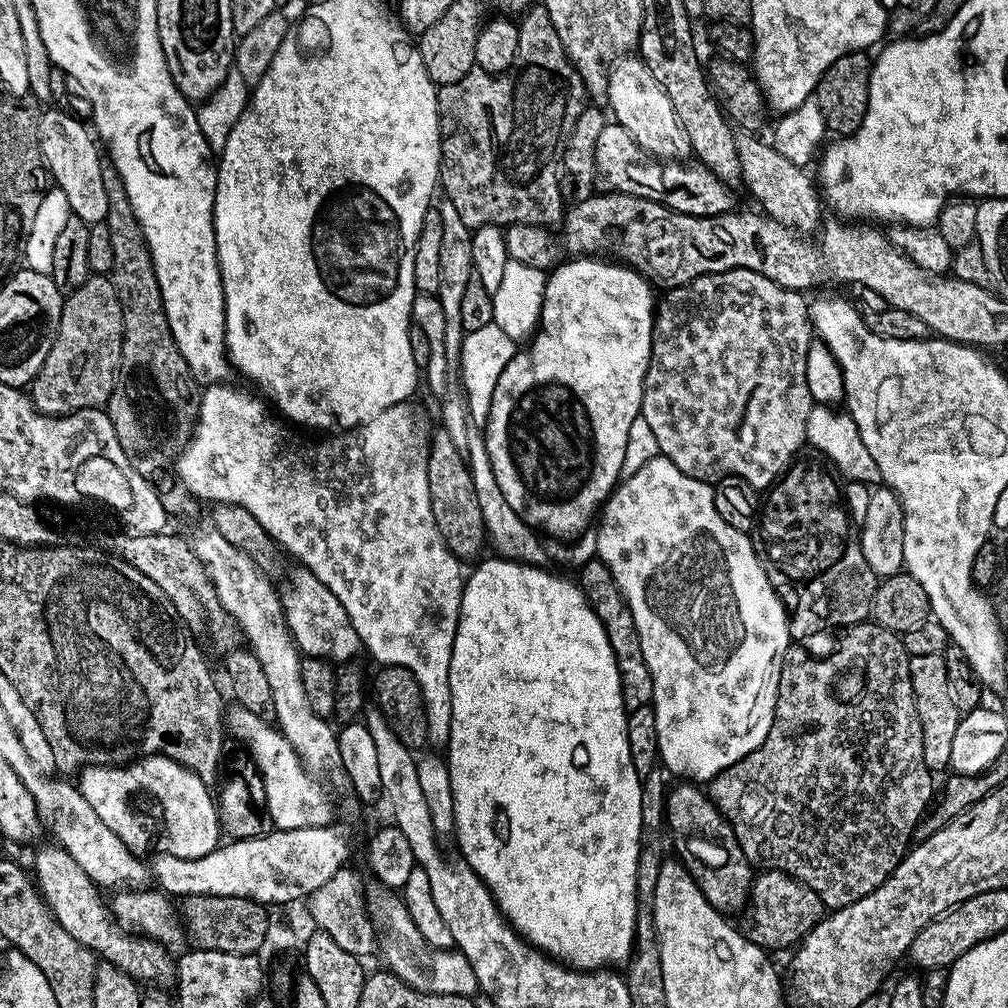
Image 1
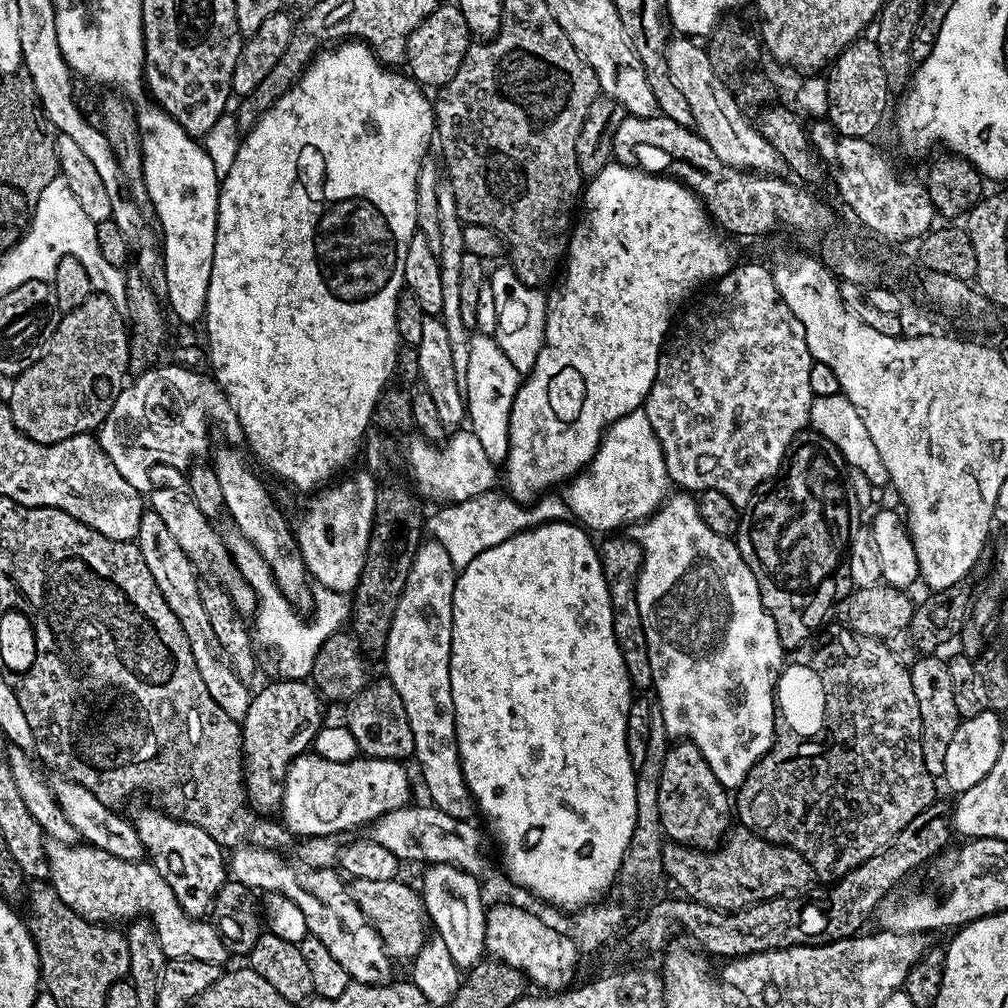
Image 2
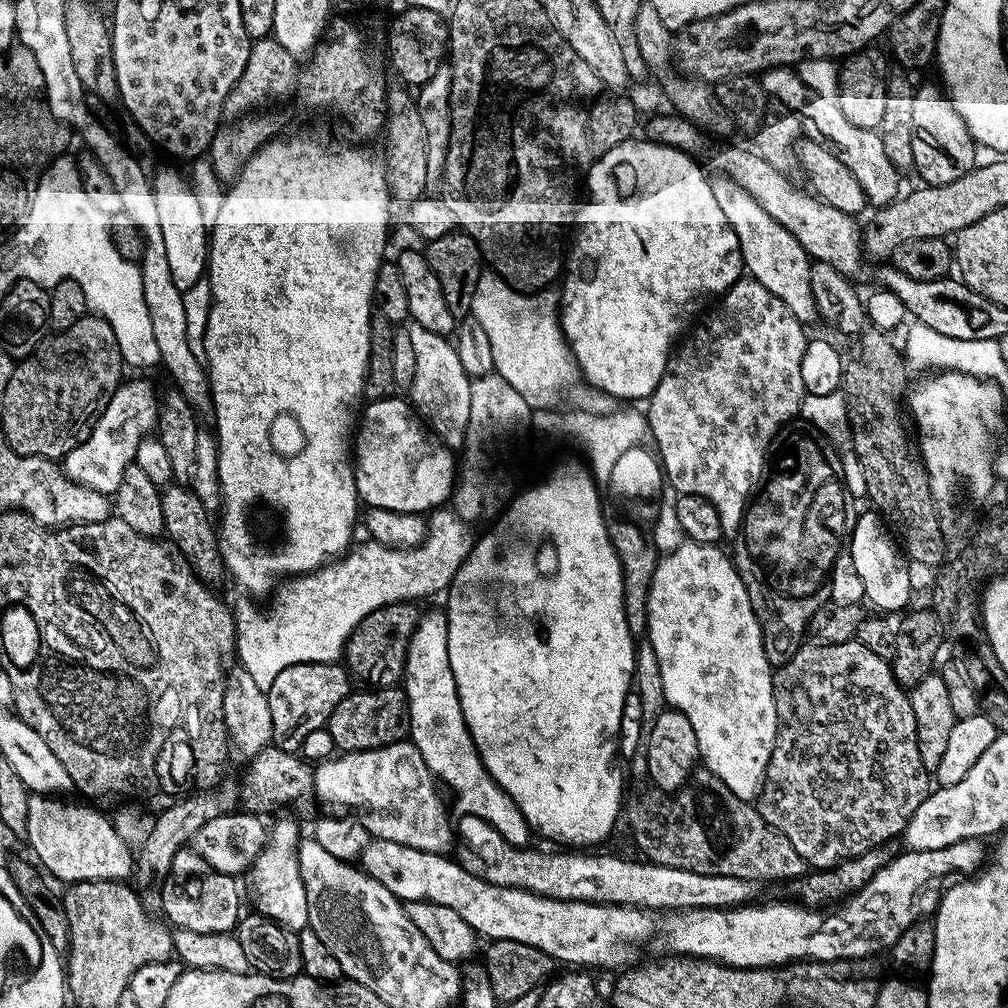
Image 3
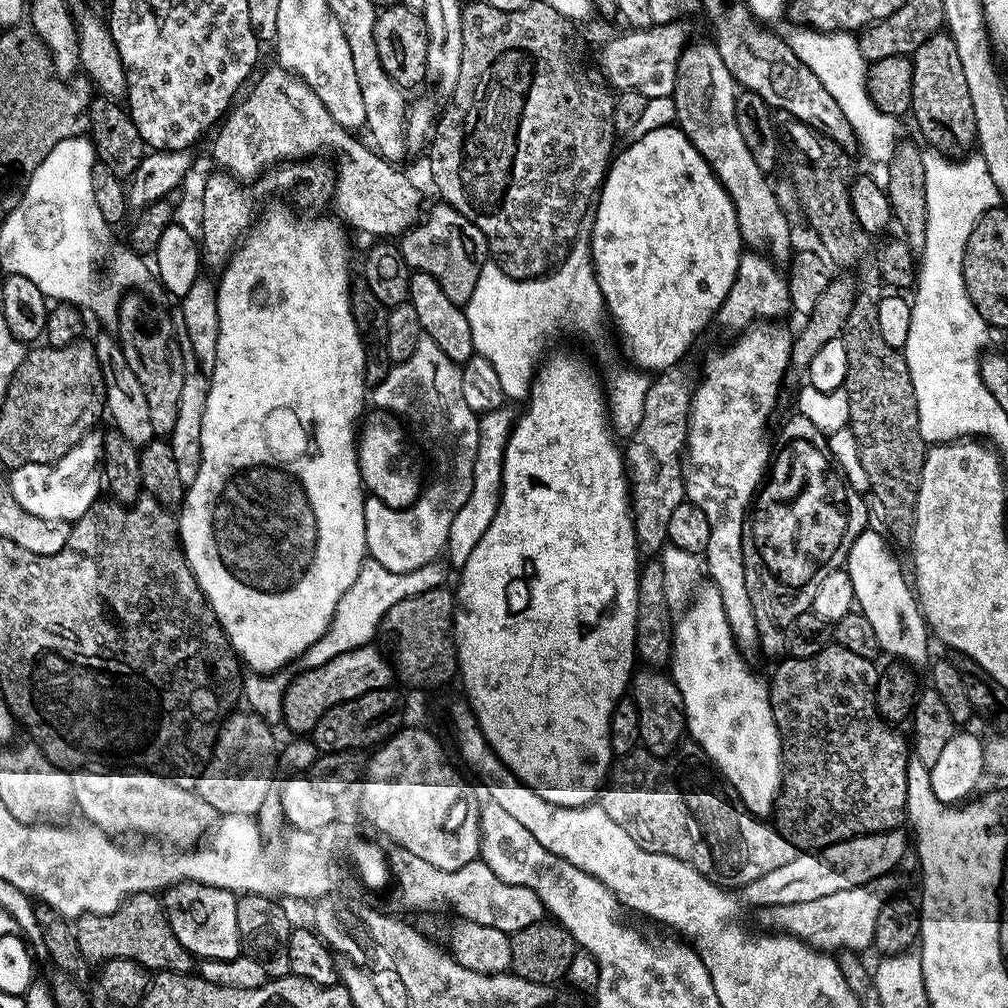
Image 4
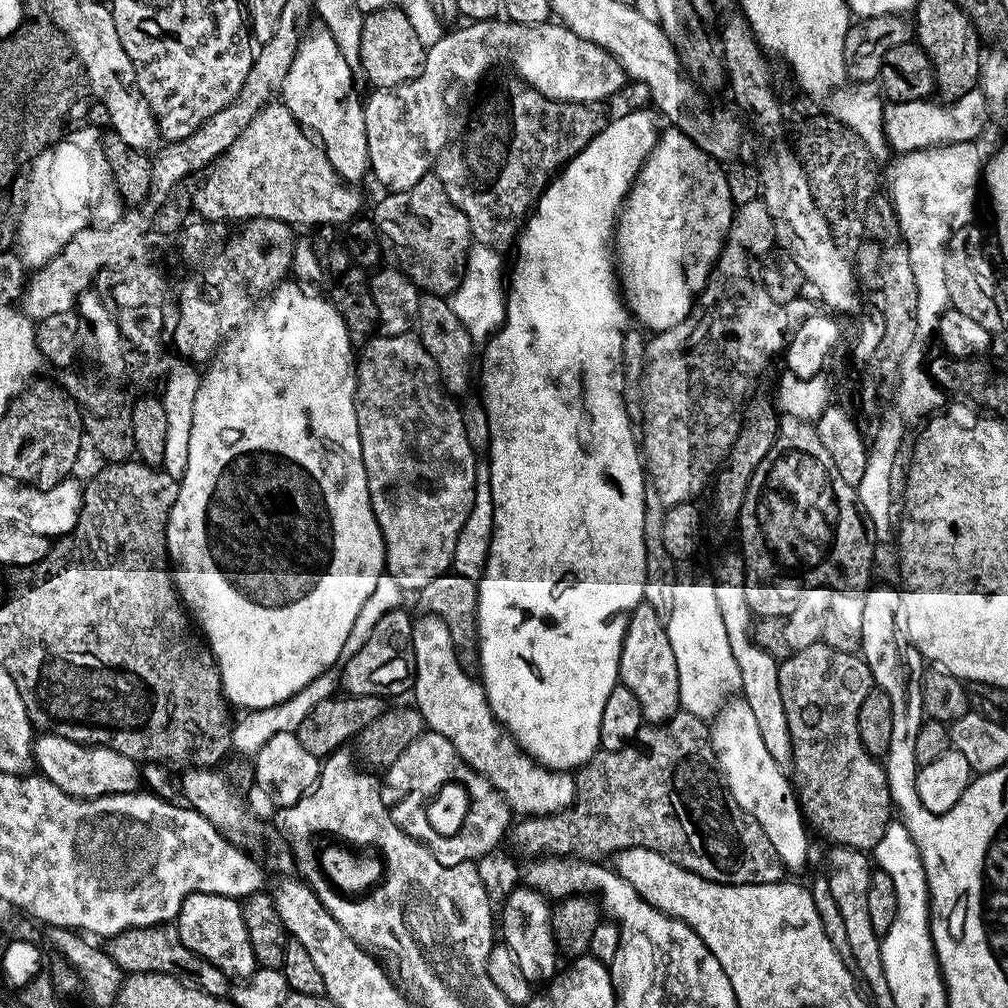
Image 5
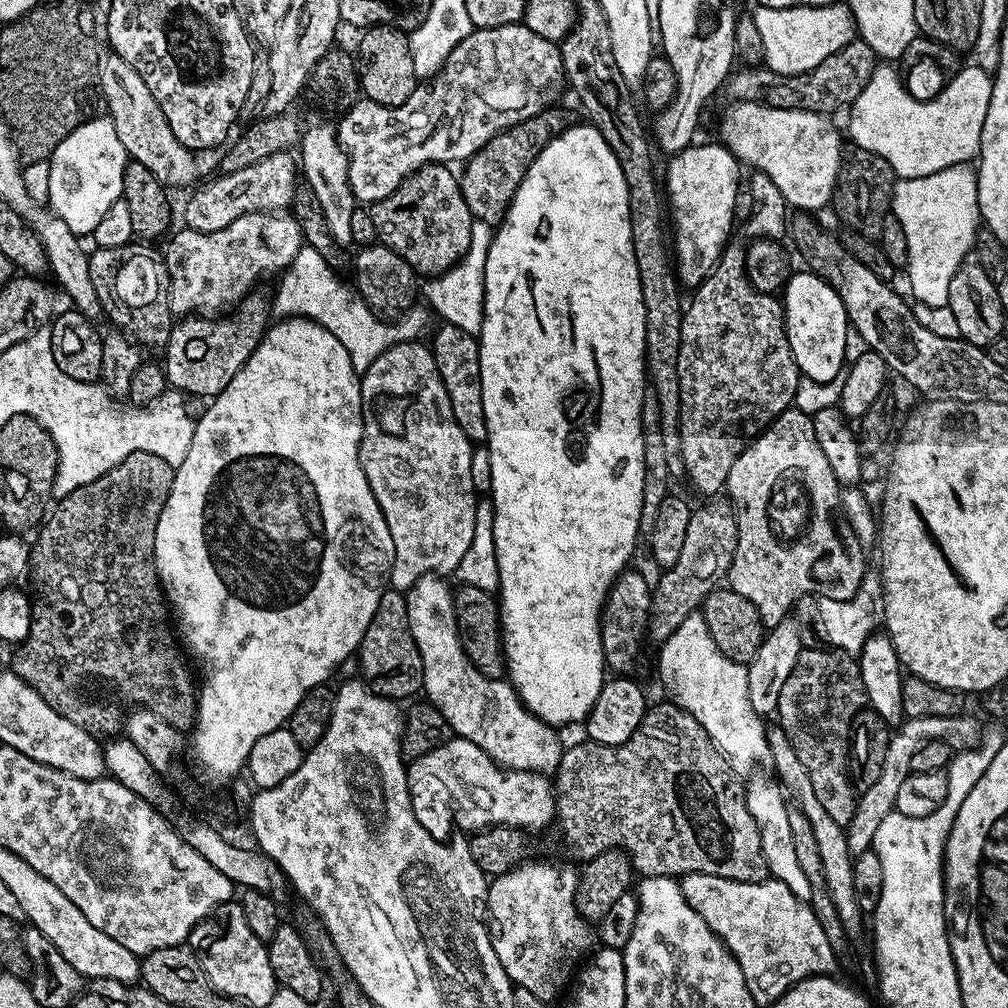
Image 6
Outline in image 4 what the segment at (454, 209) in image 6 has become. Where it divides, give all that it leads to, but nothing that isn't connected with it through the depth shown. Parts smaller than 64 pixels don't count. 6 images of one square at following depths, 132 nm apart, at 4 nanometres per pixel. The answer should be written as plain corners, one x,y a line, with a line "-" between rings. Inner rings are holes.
436,202
436,205
423,213
422,219
413,224
399,237
398,247
402,258
406,258
412,272
430,274
438,286
450,298
450,302
464,306
470,302
470,296
477,285
485,263
490,260
488,238
474,222
470,222
458,210
449,204

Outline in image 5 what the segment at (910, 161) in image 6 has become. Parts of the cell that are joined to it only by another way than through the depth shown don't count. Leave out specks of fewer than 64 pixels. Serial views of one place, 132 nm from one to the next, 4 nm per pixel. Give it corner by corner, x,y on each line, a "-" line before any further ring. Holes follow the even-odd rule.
979,90
967,92
962,98
951,102
915,100
914,102
889,103
884,110
884,133
893,153
914,152
918,148
935,148
938,144
975,141
976,135
989,119
984,96

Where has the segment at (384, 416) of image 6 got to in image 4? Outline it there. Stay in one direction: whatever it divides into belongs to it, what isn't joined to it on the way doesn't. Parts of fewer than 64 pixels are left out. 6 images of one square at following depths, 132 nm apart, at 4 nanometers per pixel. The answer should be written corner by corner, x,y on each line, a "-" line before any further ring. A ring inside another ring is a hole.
423,334
418,338
418,346
414,346
414,354
410,354
406,362
392,364
386,378
382,378
382,382
371,389
370,400
371,403
372,400
376,403
373,405
379,411
391,412
401,421
409,425
412,423
428,439
428,448
436,463
432,481
423,485
419,498
410,507
388,508
374,495
369,495
364,502
368,556
392,572
418,570
441,559
448,547
450,522
454,522
454,514
458,514
458,510
462,510
462,505
466,503
466,498
470,498
470,490
474,486
474,458
478,458
478,413
466,404
465,395
462,394
461,365
446,358
446,354
442,354
438,347
438,342

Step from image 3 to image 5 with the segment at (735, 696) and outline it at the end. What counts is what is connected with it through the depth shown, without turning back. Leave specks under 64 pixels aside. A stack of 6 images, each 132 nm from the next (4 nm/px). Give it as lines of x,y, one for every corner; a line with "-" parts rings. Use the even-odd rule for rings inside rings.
744,699
728,700
711,721
710,739
730,794
734,794
734,802
738,802
738,806
742,806
742,810
766,830
766,838
770,838
774,850
778,850
778,858
782,858
785,869
789,873
798,871
808,860
806,817
789,773
774,760
770,750
766,750
758,722

